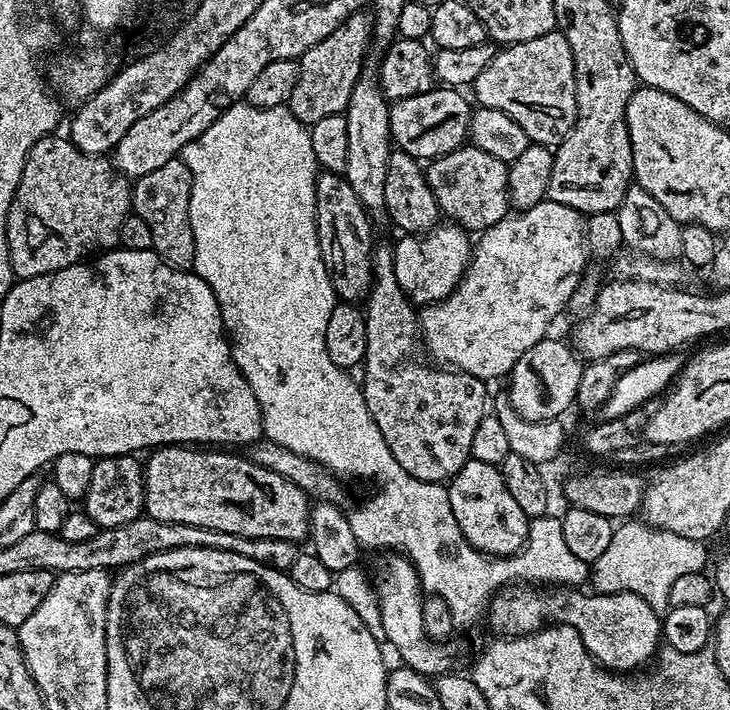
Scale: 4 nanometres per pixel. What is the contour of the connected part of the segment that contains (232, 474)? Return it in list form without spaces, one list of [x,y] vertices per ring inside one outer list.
[[[165,446],[157,448],[144,464],[144,512],[158,522],[202,526],[255,540],[291,540],[300,542],[310,532],[312,509],[310,497],[294,482],[258,466],[251,458],[244,460],[232,450],[205,450],[200,446]]]

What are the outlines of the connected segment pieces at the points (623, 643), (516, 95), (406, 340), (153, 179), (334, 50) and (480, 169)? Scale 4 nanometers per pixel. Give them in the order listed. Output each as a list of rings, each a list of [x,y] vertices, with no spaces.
[[[520,582],[500,589],[490,605],[492,628],[496,634],[504,638],[528,636],[532,632],[539,632],[549,622],[553,625],[569,625],[577,630],[587,652],[599,666],[621,674],[637,671],[641,669],[638,667],[645,667],[655,657],[662,640],[662,620],[657,609],[652,608],[648,600],[642,598],[638,592],[615,590],[616,592],[610,594],[586,594],[568,588],[556,589],[556,586],[549,587],[552,588],[549,592],[541,592],[538,588],[541,587]]]
[[[559,30],[542,34],[542,38],[530,38],[530,42],[501,47],[470,88],[476,91],[475,103],[479,107],[510,114],[533,144],[559,144],[576,121],[574,54],[570,54],[570,42]]]
[[[377,247],[372,253],[372,289],[368,291],[362,311],[366,322],[362,391],[366,410],[370,410],[370,418],[374,418],[378,430],[382,430],[382,438],[386,438],[390,454],[394,454],[398,466],[402,466],[406,474],[431,484],[451,480],[472,459],[470,446],[474,442],[474,430],[478,430],[478,422],[482,422],[487,409],[484,407],[488,404],[485,381],[448,366],[423,364],[416,357],[422,352],[418,312],[407,294],[398,286],[398,278],[394,278],[391,247]]]
[[[177,158],[150,170],[150,174],[135,177],[131,185],[131,211],[150,226],[154,242],[152,251],[159,254],[171,268],[192,268],[194,234],[190,230],[190,190],[192,175],[183,160]]]
[[[361,10],[350,14],[343,24],[333,32],[326,34],[322,42],[310,46],[303,56],[299,57],[298,83],[294,85],[294,94],[290,94],[287,108],[305,126],[314,122],[322,122],[322,118],[330,118],[330,114],[343,114],[348,111],[350,94],[358,82],[368,52],[368,44],[373,43],[372,18],[367,11]]]
[[[471,146],[455,148],[450,154],[442,154],[436,160],[427,165],[426,175],[428,185],[438,202],[441,213],[451,223],[459,224],[469,234],[484,232],[494,222],[504,219],[509,215],[510,205],[508,203],[508,165],[503,164],[498,158],[486,154],[486,150],[478,150]]]

